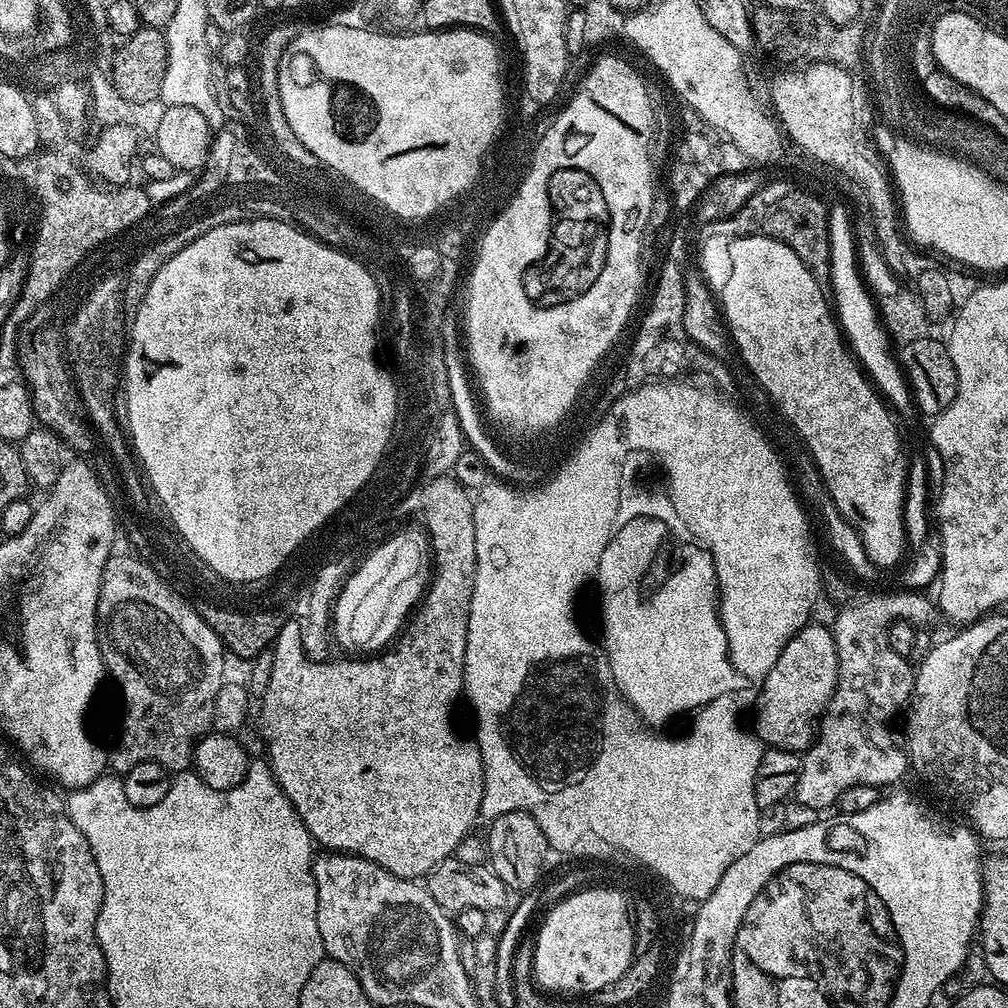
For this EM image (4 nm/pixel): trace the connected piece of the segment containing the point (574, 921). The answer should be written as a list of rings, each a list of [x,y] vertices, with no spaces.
[[[588,892],[588,896],[578,896],[574,893],[574,898],[568,900],[568,904],[564,904],[564,908],[556,908],[556,912],[552,912],[552,920],[548,920],[548,928],[538,928],[534,936],[536,944],[536,957],[533,962],[533,970],[535,972],[535,982],[545,993],[565,992],[568,996],[580,998],[584,990],[600,990],[605,991],[605,987],[614,977],[620,976],[620,972],[624,971],[624,967],[628,965],[628,948],[632,948],[632,932],[628,932],[628,912],[624,912],[624,900],[620,900],[620,896],[612,896],[612,892]]]

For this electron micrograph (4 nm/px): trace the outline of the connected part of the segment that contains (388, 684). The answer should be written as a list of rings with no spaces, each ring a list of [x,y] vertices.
[[[451,474],[434,477],[426,484],[428,485],[425,486],[424,493],[420,496],[420,508],[424,511],[425,526],[423,527],[430,541],[430,556],[434,561],[434,567],[430,572],[430,583],[403,635],[395,641],[394,646],[371,658],[313,660],[303,648],[301,621],[290,618],[276,635],[276,642],[270,649],[274,654],[274,670],[270,670],[270,682],[266,686],[266,694],[259,701],[260,716],[264,719],[262,736],[266,741],[266,752],[268,748],[266,756],[271,763],[272,774],[278,786],[286,794],[286,798],[296,808],[300,821],[308,827],[308,835],[313,841],[321,849],[329,852],[344,852],[347,856],[361,856],[382,866],[390,874],[400,876],[404,880],[414,881],[427,877],[428,873],[433,872],[443,860],[449,859],[457,846],[464,842],[475,829],[472,827],[475,826],[476,820],[481,819],[480,807],[484,793],[484,763],[480,757],[480,748],[469,733],[467,736],[466,733],[460,732],[459,726],[456,725],[456,716],[452,713],[456,708],[456,699],[461,699],[464,690],[468,619],[476,577],[476,543],[474,542],[474,510],[472,509],[474,496],[473,493],[467,492]]]

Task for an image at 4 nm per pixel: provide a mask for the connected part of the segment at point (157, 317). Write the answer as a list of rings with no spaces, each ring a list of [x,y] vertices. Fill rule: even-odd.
[[[239,220],[236,224],[227,224],[218,226],[206,234],[202,234],[196,240],[190,241],[186,247],[178,254],[174,254],[154,274],[154,278],[144,290],[144,296],[137,303],[137,314],[133,318],[130,329],[130,335],[127,339],[126,355],[124,357],[124,374],[122,388],[128,392],[128,412],[126,419],[128,422],[128,435],[132,441],[132,447],[143,471],[146,473],[147,483],[153,492],[156,493],[157,500],[160,501],[161,508],[168,513],[168,519],[171,521],[173,529],[179,533],[186,543],[188,543],[222,578],[230,580],[236,576],[237,580],[247,576],[265,576],[270,569],[276,567],[279,560],[284,560],[288,554],[290,557],[295,555],[297,543],[303,536],[307,536],[308,531],[316,528],[316,523],[324,520],[324,517],[332,512],[334,506],[344,504],[348,496],[356,493],[356,488],[362,487],[364,476],[372,472],[374,458],[380,456],[382,441],[388,437],[388,376],[380,376],[380,367],[376,360],[372,360],[372,280],[364,282],[362,272],[354,270],[354,264],[340,264],[340,252],[338,248],[328,247],[321,243],[314,236],[295,228],[292,225],[284,224],[278,220]]]

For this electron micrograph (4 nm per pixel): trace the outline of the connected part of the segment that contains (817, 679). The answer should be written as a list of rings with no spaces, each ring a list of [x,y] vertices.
[[[810,622],[782,650],[778,662],[763,681],[754,705],[754,731],[768,748],[803,754],[820,733],[820,722],[836,689],[838,650],[827,623]]]

